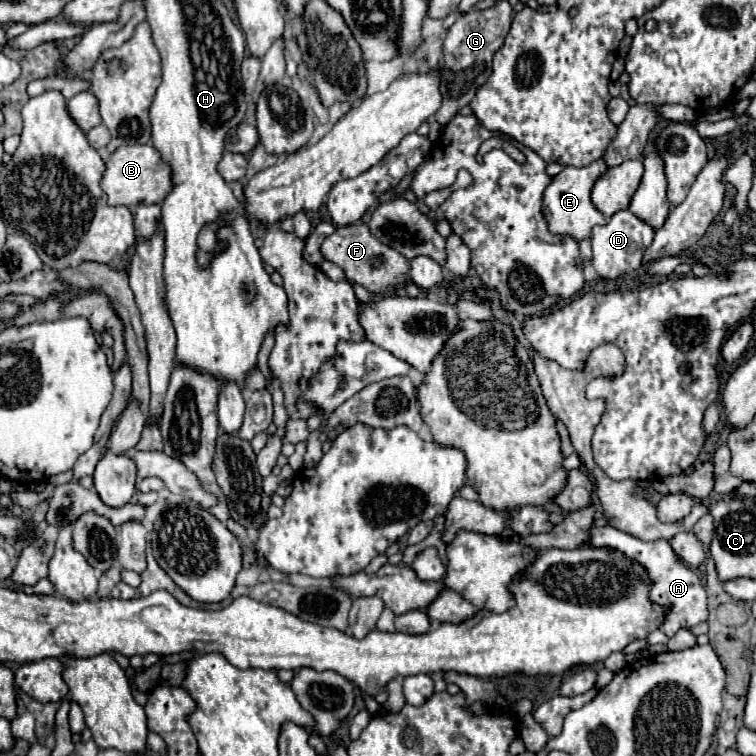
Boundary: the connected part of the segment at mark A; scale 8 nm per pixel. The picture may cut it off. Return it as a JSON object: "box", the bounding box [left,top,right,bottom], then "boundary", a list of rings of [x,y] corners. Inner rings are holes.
{"box":[589,526,707,638],"boundary":[[[603,526],[603,528],[591,528],[589,530],[589,544],[591,546],[605,546],[605,548],[613,548],[623,552],[627,558],[639,562],[649,576],[649,600],[665,606],[665,620],[659,626],[659,630],[663,634],[667,634],[669,638],[679,630],[679,628],[693,628],[695,624],[707,620],[707,594],[705,588],[697,576],[695,570],[691,570],[685,562],[681,562],[677,558],[677,554],[673,552],[671,544],[667,540],[655,540],[655,542],[645,542],[639,540],[631,534],[625,534],[617,528],[611,526]]]}

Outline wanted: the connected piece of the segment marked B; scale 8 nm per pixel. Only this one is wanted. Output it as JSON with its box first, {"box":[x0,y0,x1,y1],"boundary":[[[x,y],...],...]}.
{"box":[101,144,173,206],"boundary":[[[133,144],[121,146],[107,160],[107,170],[101,180],[103,192],[109,196],[109,206],[127,206],[137,204],[159,204],[165,200],[169,190],[173,190],[169,164],[161,158],[159,150],[151,144]]]}

